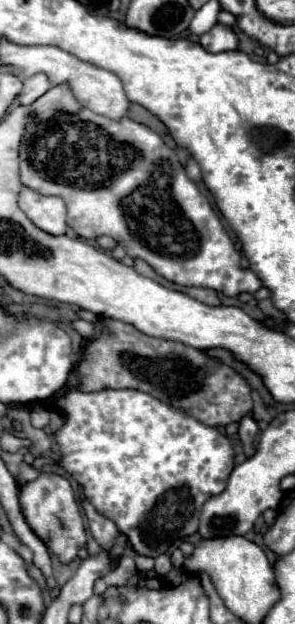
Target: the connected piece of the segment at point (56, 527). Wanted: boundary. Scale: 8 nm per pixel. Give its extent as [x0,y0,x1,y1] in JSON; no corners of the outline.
[20,474,86,564]

